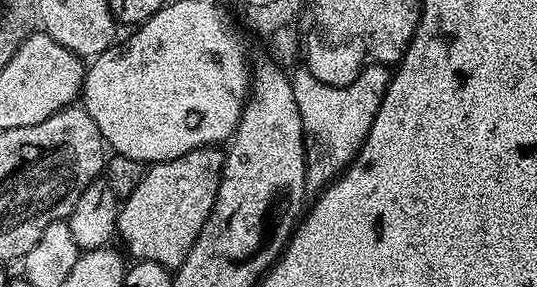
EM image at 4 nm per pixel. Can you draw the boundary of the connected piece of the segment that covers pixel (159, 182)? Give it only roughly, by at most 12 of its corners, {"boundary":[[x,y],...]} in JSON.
{"boundary":[[224,157],[154,163],[116,226],[134,259],[179,268],[215,206]]}

